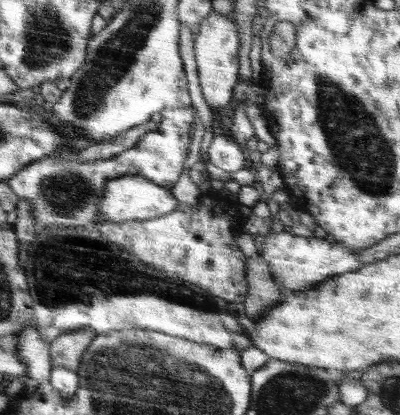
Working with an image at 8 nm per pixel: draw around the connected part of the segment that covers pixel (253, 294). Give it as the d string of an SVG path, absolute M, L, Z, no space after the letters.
M260 256L257 258L246 258L245 281L248 288L243 299L245 314L252 321L257 321L263 311L280 302L282 293L279 286L274 282L269 264Z

